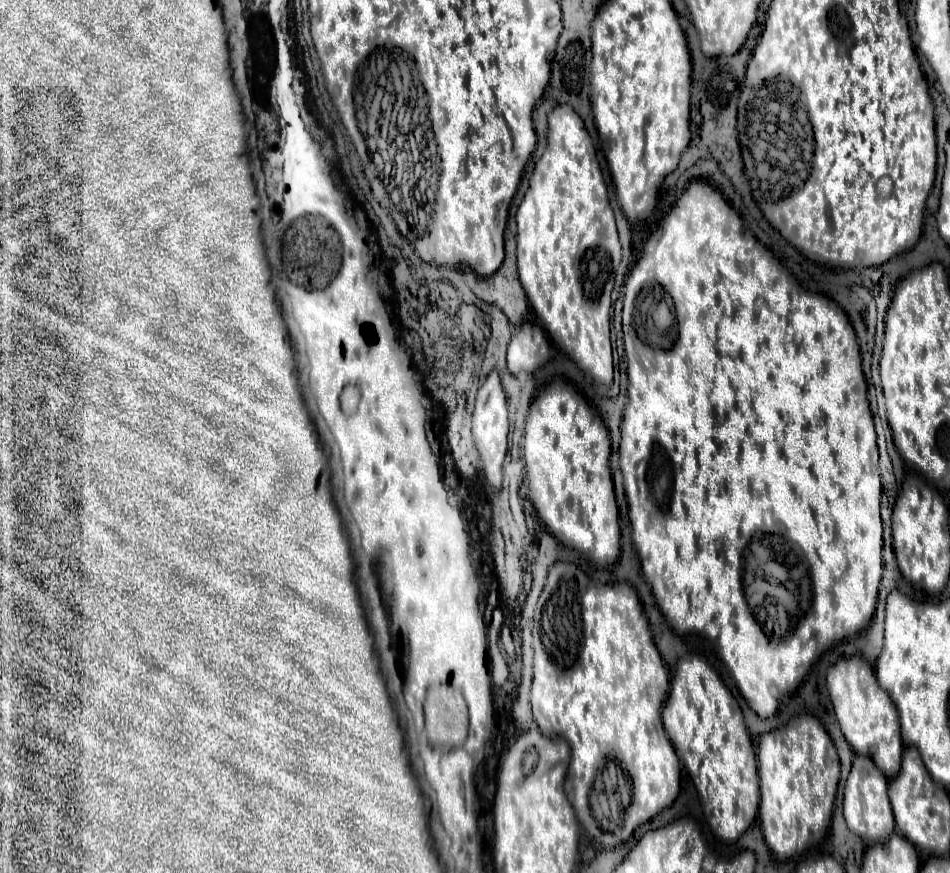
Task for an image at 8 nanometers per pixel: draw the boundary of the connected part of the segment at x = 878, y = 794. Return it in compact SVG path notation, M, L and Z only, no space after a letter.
M856 756L852 762L852 772L844 788L844 818L848 828L858 834L866 844L886 840L894 832L894 814L888 800L888 778L868 756Z

